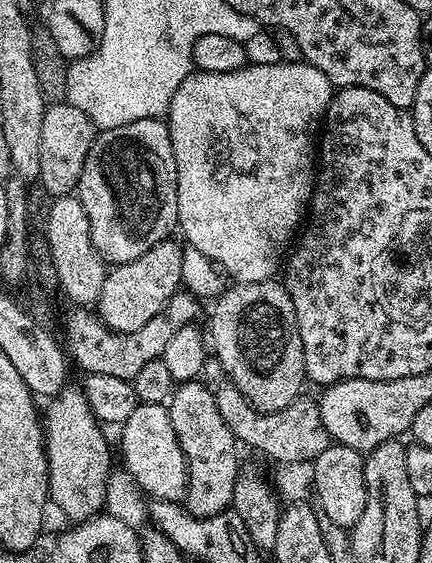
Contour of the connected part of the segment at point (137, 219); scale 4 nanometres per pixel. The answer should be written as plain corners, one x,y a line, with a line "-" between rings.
158,118
133,120
133,124
96,133
95,143
89,148
89,156
85,156
85,168
81,168
77,197
85,208
85,216
89,216
89,232
93,244
108,264
137,260
137,256
145,256
149,248
168,241
170,234
167,233
176,229
179,213
177,164
166,121

